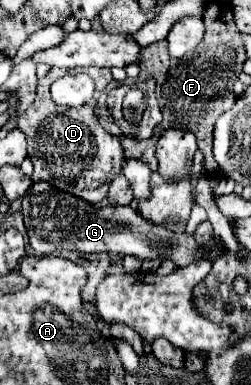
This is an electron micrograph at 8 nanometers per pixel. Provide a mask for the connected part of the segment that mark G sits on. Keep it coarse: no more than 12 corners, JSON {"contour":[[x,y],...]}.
{"contour":[[33,183],[23,217],[37,255],[203,259],[195,205],[183,233],[131,205]]}

